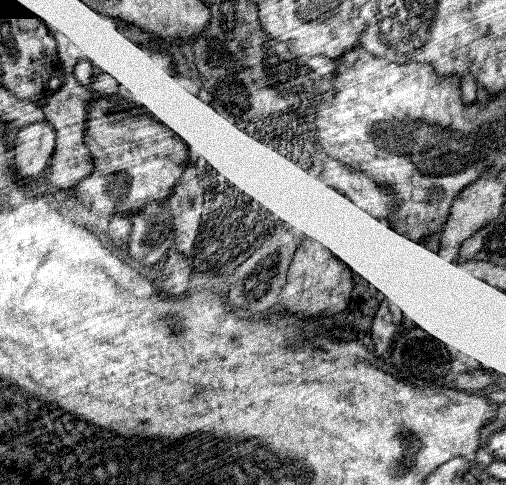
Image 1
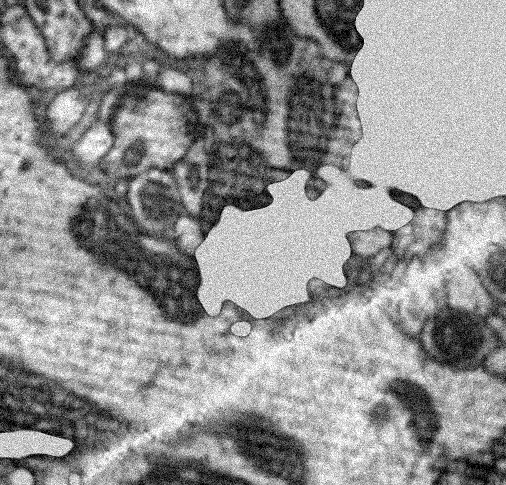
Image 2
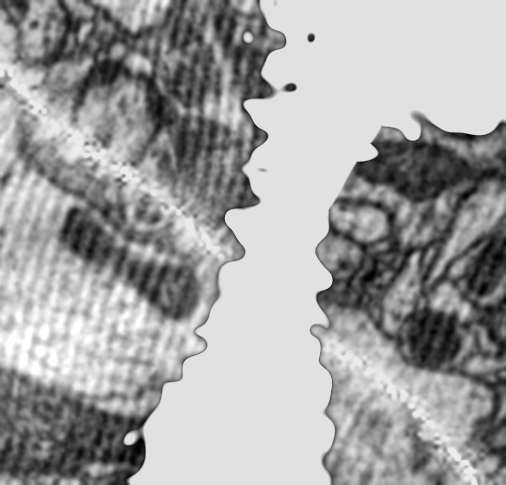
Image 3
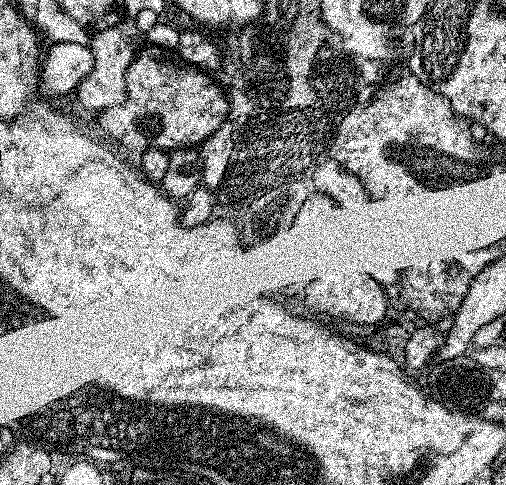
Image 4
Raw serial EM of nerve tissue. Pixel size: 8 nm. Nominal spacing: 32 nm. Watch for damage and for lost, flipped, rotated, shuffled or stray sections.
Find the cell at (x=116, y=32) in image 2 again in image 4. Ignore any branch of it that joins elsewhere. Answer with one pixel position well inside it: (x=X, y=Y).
(x=147, y=17)

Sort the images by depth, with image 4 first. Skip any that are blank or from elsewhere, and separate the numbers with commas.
4, 1, 3, 2

